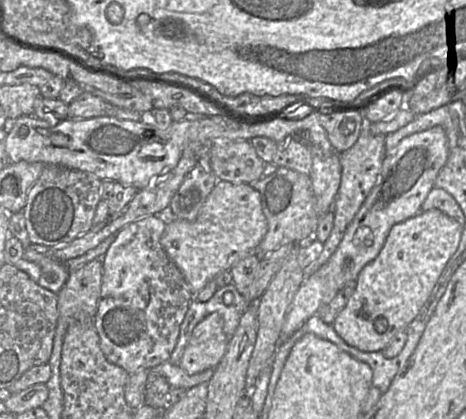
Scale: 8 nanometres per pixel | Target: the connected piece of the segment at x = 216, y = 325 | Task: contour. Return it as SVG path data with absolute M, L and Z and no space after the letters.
M214 312L206 316L193 329L189 342L184 350L179 366L189 375L214 369L224 356L229 338L224 332L222 317Z

